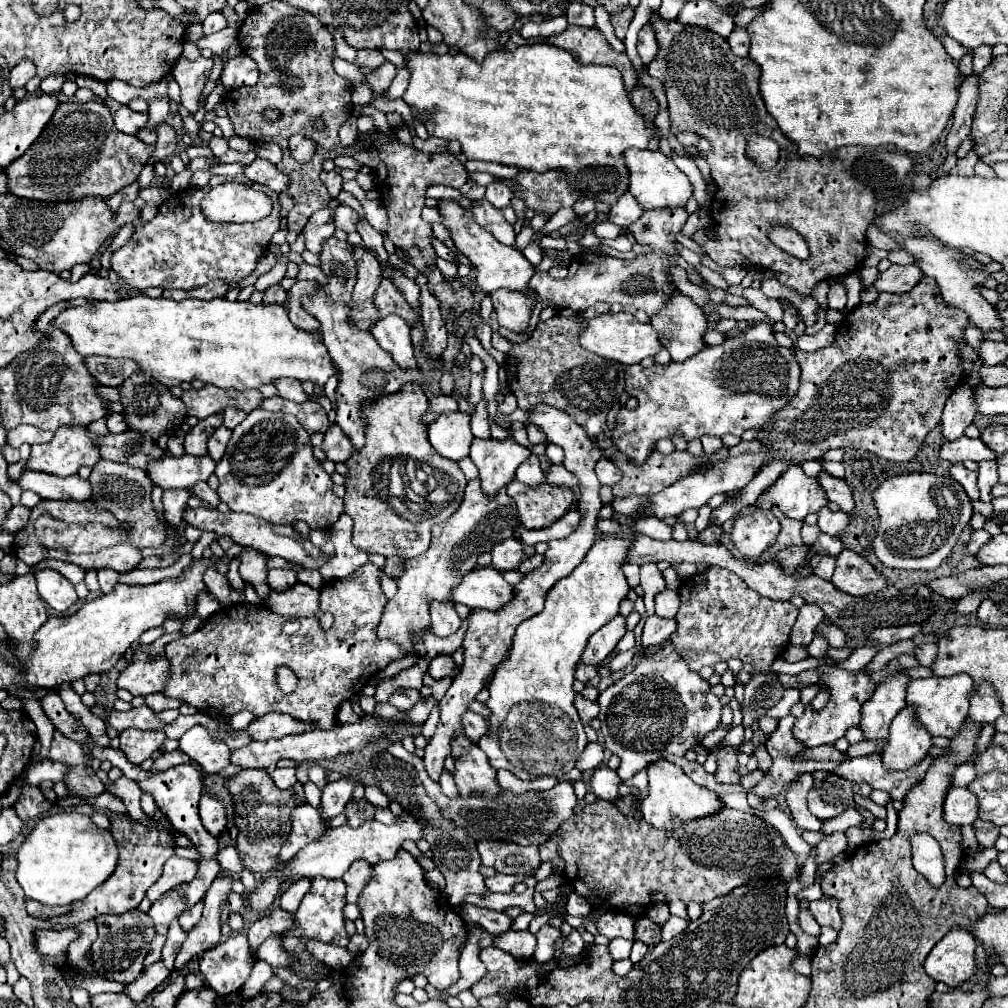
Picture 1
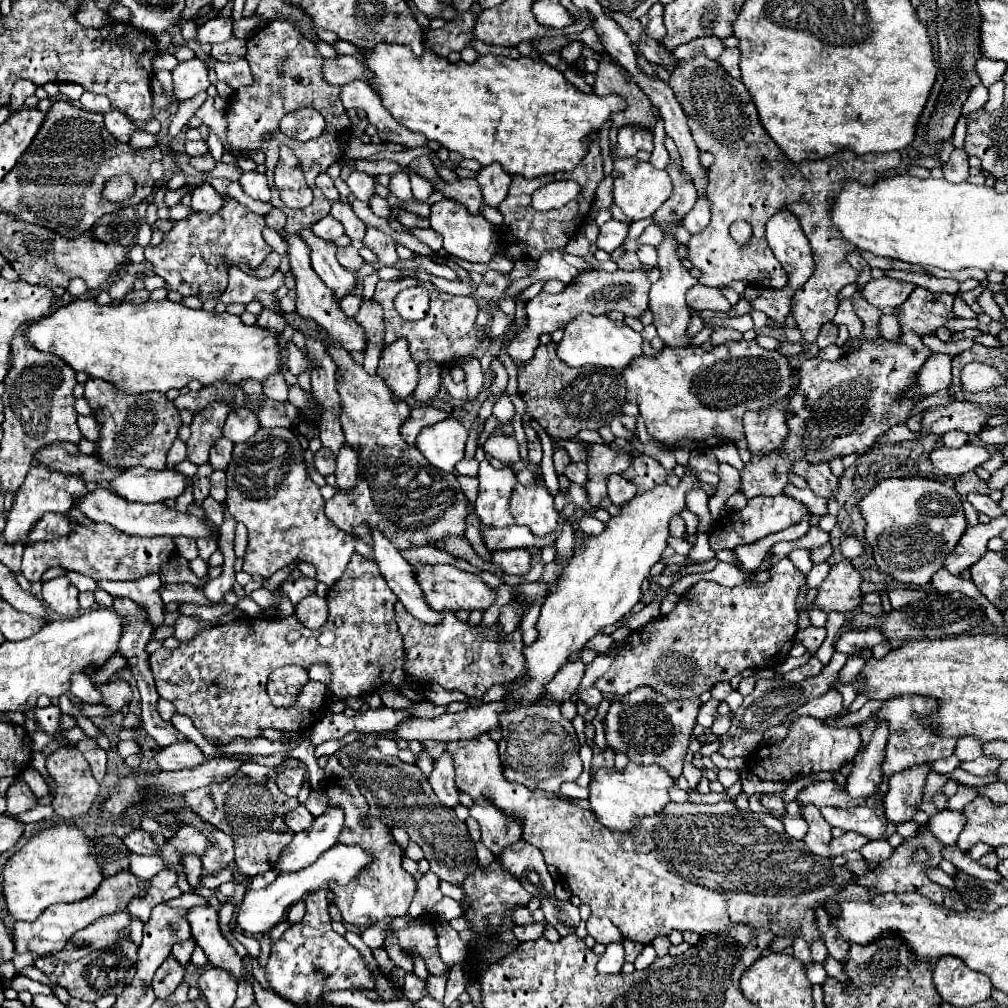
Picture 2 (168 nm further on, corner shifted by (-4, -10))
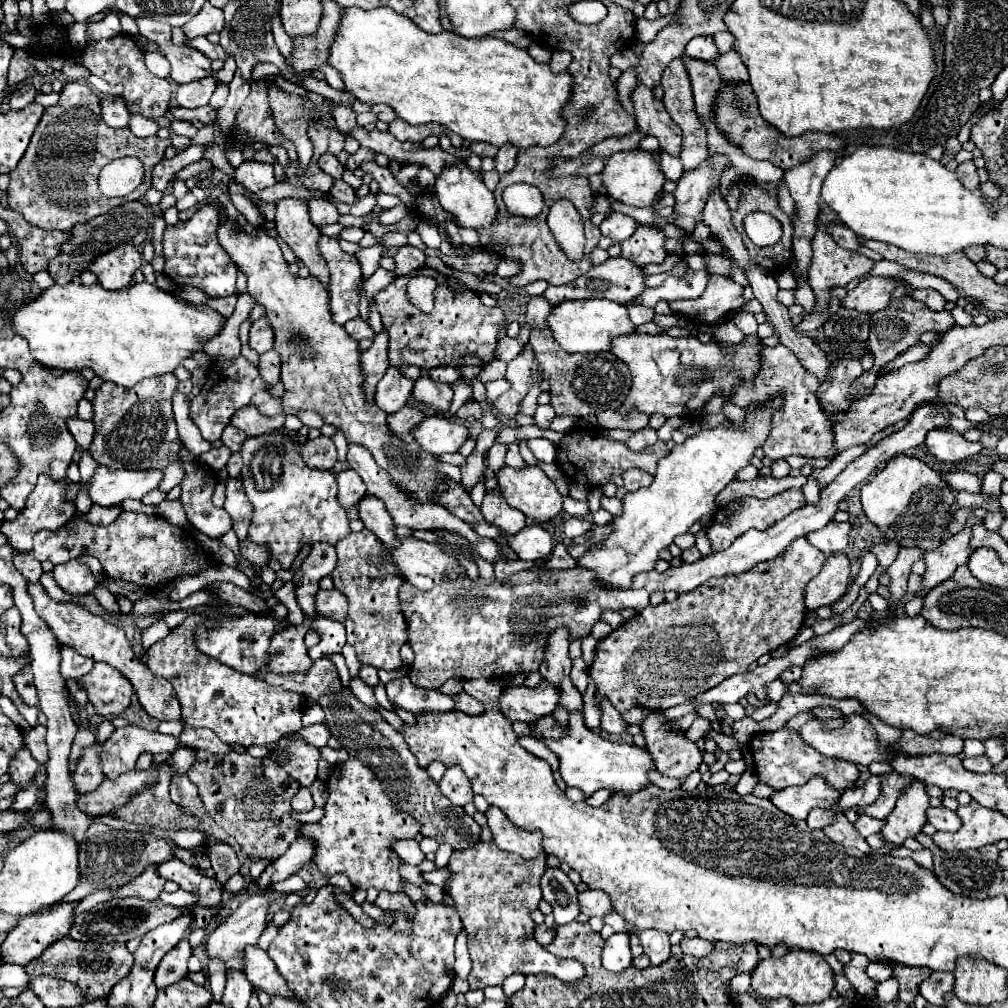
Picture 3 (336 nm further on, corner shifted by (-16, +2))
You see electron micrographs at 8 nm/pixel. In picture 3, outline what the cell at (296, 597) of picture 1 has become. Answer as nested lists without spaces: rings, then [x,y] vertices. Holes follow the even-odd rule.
[[[320,589],[316,595],[316,611],[322,617],[334,619],[334,621],[344,621],[346,611],[348,611],[348,601],[338,589],[330,589],[330,591]]]

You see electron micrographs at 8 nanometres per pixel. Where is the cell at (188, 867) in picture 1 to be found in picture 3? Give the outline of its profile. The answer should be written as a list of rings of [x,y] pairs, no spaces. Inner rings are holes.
[[[150,865],[142,875],[132,879],[130,883],[126,883],[120,889],[118,897],[140,897],[140,899],[146,899],[146,901],[160,899],[160,893],[164,889],[166,879],[160,877],[156,873],[156,869],[158,869],[158,865]]]

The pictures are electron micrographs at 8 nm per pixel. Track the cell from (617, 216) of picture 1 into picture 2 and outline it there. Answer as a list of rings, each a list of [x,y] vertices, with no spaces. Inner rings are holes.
[[[608,221],[600,227],[600,235],[596,239],[596,247],[606,251],[606,253],[612,253],[616,247],[620,247],[624,243],[628,235],[628,225],[624,225],[622,221]]]

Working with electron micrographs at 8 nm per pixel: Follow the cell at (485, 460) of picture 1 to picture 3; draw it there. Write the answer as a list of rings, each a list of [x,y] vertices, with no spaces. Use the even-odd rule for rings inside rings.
[[[490,491],[484,495],[484,501],[482,501],[482,515],[488,523],[500,527],[506,535],[512,535],[512,533],[518,533],[520,529],[526,527],[526,517],[524,513],[520,513],[518,509],[512,509],[504,497],[500,495],[500,491]]]

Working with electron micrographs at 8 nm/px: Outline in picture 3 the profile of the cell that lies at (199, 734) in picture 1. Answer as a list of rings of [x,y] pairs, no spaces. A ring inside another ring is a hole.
[[[126,725],[122,729],[116,729],[110,739],[102,743],[102,747],[102,771],[106,779],[116,779],[118,775],[134,769],[140,753],[174,753],[182,745],[172,735]]]

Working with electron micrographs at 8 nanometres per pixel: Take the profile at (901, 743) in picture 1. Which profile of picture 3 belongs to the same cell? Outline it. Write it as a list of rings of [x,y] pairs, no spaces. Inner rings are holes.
[[[912,779],[912,783],[904,789],[900,799],[896,801],[894,811],[886,819],[886,825],[882,829],[884,837],[900,845],[906,837],[916,835],[926,823],[928,807],[930,797],[926,793],[926,783],[920,779]]]

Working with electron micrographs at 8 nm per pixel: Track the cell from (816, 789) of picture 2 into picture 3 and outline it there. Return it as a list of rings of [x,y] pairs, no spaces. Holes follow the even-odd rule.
[[[812,777],[800,787],[788,787],[776,791],[772,803],[794,819],[806,819],[812,809],[830,809],[842,797],[842,789],[834,789],[824,777]]]

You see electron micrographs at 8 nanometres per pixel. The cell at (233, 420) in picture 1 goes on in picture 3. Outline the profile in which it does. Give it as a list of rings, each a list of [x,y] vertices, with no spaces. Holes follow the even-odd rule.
[[[246,405],[232,415],[230,423],[234,427],[242,429],[248,437],[252,437],[252,435],[264,435],[264,433],[270,433],[270,431],[284,427],[284,415],[268,417],[268,415],[262,415],[256,409],[256,405]]]

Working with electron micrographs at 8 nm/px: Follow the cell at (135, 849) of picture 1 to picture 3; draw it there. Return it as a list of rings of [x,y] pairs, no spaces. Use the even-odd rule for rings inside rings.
[[[78,901],[74,903],[56,903],[56,905],[48,905],[48,907],[42,907],[34,913],[28,913],[28,915],[22,915],[16,923],[16,927],[8,933],[6,941],[2,943],[2,959],[6,963],[18,963],[18,965],[28,965],[30,961],[34,961],[36,957],[42,955],[42,951],[56,943],[58,939],[66,937],[70,933],[70,927],[74,923],[74,911],[78,907]]]

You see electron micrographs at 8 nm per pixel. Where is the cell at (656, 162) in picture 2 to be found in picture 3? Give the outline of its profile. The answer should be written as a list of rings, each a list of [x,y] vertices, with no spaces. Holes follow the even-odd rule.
[[[660,151],[660,167],[666,175],[666,179],[670,181],[678,181],[682,177],[682,165],[680,165],[680,159],[670,155],[670,153],[664,153]]]

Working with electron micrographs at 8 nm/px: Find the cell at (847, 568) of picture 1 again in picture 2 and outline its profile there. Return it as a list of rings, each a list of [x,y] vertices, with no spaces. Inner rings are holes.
[[[844,559],[832,565],[828,577],[820,583],[814,605],[826,613],[830,611],[852,613],[858,609],[862,601],[860,585],[862,585],[860,573],[850,565],[848,559]]]

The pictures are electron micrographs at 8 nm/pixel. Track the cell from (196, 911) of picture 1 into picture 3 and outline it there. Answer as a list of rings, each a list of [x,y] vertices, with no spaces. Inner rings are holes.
[[[182,939],[172,951],[168,951],[156,969],[156,987],[168,987],[182,979],[188,973],[190,955],[192,947],[186,939]]]

